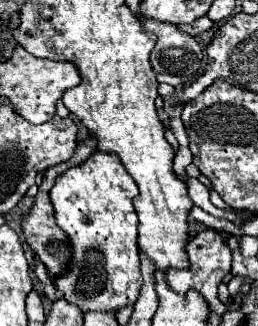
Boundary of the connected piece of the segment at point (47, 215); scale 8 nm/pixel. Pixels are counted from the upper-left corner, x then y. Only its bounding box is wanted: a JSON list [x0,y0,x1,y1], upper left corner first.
[22,139,96,277]

